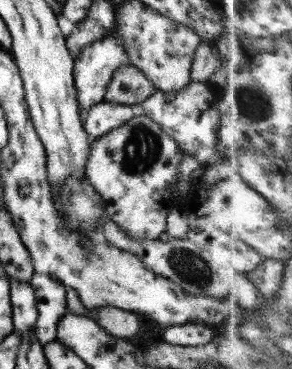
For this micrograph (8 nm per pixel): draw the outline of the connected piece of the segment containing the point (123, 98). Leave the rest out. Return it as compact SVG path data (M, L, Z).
M129 63L117 67L117 71L113 73L104 101L129 106L137 105L146 101L156 90L153 82L147 79L139 68Z

